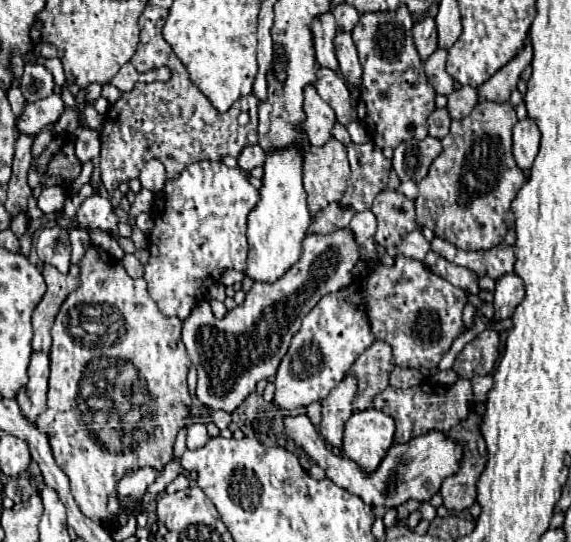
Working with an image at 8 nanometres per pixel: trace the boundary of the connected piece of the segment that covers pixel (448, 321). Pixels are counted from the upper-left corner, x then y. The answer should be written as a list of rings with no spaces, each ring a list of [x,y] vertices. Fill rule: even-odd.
[[[399,254],[393,266],[375,264],[363,278],[363,292],[371,332],[377,340],[385,340],[393,348],[393,360],[399,368],[437,368],[453,340],[465,332],[461,314],[467,304],[467,294],[427,270],[419,260]]]

